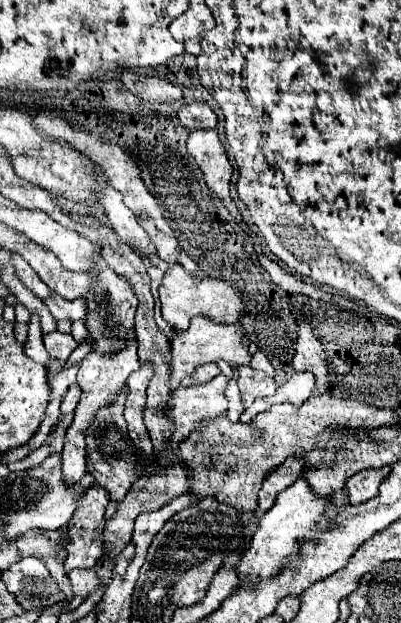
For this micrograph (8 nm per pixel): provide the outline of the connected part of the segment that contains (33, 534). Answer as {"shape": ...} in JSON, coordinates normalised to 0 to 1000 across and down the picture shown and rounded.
{"shape":[[[75,849],[65,859],[50,862],[50,894],[95,894],[120,910],[130,910],[130,923],[140,926],[145,942],[160,949],[165,961],[180,961],[180,939],[175,929],[160,920],[160,881],[145,878],[145,868],[155,865],[150,852],[105,852],[105,849]]]}

